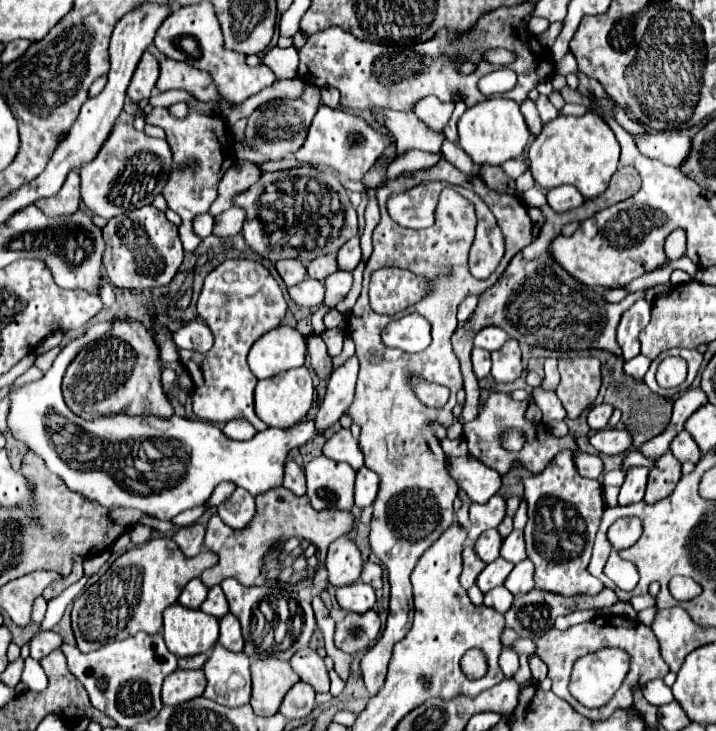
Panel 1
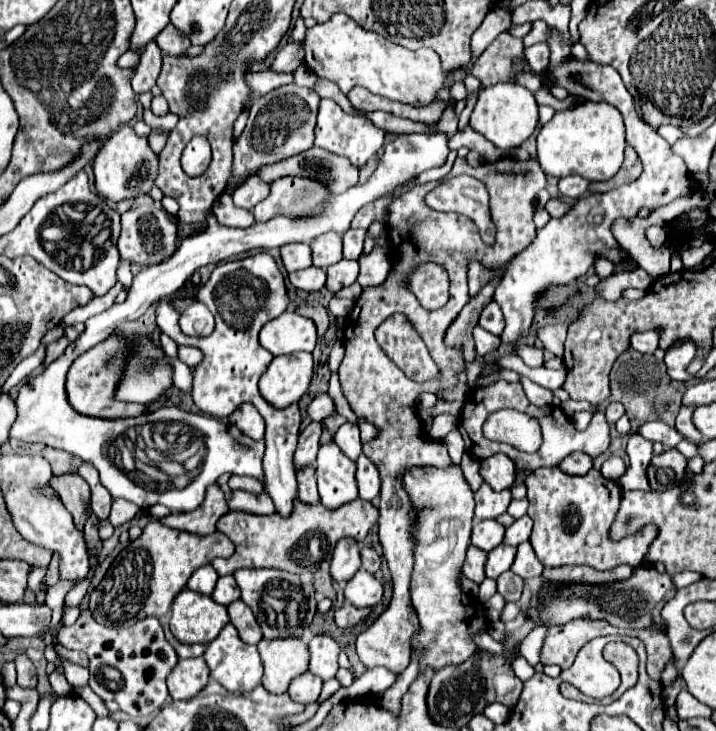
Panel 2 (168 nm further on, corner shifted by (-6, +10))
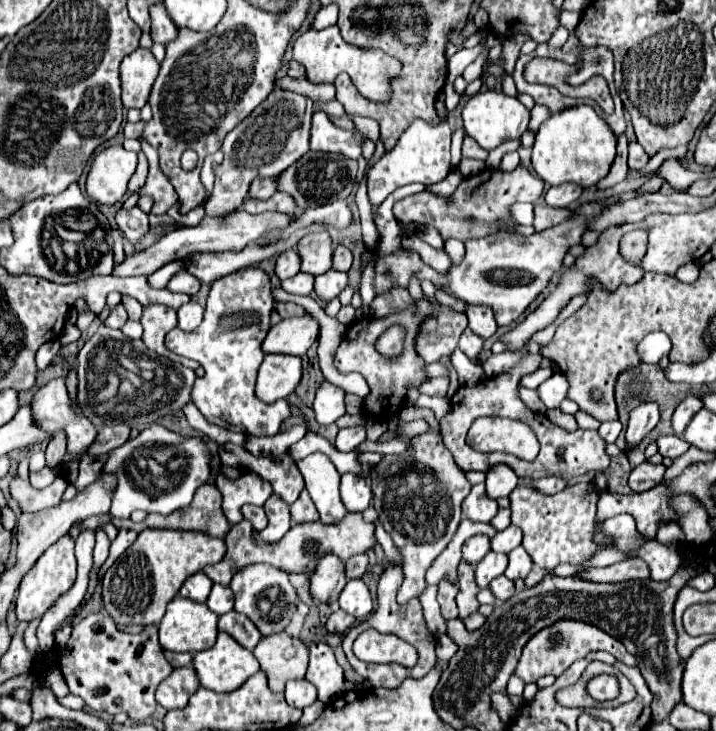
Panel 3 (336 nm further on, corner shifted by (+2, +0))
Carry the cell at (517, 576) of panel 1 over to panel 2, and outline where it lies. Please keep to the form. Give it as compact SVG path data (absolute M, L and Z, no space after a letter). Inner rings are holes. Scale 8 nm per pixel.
M522 543L520 547L518 547L518 553L516 553L516 559L514 559L514 563L512 563L512 571L516 573L516 575L520 575L522 579L536 579L540 573L542 573L542 565L540 565L540 561L536 559L536 555L534 555L534 549L532 549L532 545L530 543Z

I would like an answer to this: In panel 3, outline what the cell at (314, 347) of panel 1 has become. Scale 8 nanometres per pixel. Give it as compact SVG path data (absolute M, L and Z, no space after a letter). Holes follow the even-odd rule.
M276 303L276 311L278 311L278 315L280 315L282 319L286 319L286 317L300 317L300 315L306 313L306 311L304 311L300 305L296 305L296 303Z

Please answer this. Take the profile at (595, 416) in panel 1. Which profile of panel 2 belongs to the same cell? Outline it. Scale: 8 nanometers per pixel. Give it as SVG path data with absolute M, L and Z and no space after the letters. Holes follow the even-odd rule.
M612 401L612 403L606 407L606 419L608 419L608 423L616 423L622 415L624 415L624 407L622 407L622 403Z

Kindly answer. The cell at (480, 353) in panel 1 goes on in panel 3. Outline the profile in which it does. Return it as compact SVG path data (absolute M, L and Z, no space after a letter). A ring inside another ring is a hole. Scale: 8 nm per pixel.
M466 329L462 333L462 337L460 337L458 347L466 353L466 357L478 357L478 353L482 351L482 343L484 343L482 337L478 337L476 333L472 333L470 329Z

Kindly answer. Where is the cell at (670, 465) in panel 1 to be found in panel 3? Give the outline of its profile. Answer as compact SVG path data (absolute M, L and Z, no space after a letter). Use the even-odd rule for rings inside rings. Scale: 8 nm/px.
M644 461L644 463L640 463L638 467L632 469L628 485L630 485L630 489L634 493L648 491L648 489L656 487L656 483L660 483L664 479L664 471L666 471L664 465L652 465L652 463Z

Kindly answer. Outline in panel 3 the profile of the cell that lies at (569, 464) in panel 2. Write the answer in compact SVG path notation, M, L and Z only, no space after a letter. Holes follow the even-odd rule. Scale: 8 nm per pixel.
M544 477L544 479L536 479L532 481L532 487L544 495L554 495L558 491L562 491L566 487L566 483L558 477Z

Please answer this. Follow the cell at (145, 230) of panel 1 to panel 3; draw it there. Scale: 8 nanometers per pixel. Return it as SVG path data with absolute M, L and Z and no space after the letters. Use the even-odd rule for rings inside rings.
M140 207L120 209L116 213L116 223L130 243L138 243L148 231L148 215Z

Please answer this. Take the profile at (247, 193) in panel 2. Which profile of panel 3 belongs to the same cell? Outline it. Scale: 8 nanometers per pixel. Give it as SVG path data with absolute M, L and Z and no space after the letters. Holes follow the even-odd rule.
M278 177L256 179L256 181L252 181L252 187L250 187L250 197L270 199L276 191L278 191Z

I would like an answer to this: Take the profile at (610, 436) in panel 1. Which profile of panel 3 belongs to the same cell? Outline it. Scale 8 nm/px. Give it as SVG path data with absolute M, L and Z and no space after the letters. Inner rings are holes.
M668 435L668 437L660 437L658 439L658 449L660 449L660 455L662 457L670 457L670 459L676 459L680 457L682 453L686 453L690 449L690 445L676 437L676 435Z

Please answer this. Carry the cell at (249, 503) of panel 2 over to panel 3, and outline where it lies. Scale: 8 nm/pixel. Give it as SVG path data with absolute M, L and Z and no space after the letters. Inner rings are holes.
M244 505L244 507L242 507L242 513L244 513L244 519L248 519L256 531L262 531L262 529L268 525L268 519L266 519L266 513L264 513L264 507Z

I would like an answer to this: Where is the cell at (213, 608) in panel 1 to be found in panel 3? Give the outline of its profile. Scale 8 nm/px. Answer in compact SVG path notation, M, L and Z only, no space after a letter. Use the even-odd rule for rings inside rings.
M214 585L212 587L212 593L206 601L206 605L216 613L216 615L224 615L228 611L234 609L234 595L228 587L222 587L222 585Z

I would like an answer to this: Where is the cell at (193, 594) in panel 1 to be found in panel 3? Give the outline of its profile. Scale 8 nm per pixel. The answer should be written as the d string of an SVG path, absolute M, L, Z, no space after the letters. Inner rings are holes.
M200 571L200 573L190 575L190 579L182 585L180 595L186 597L186 599L192 599L192 601L204 603L204 601L208 599L208 595L210 595L210 589L212 589L212 581Z

